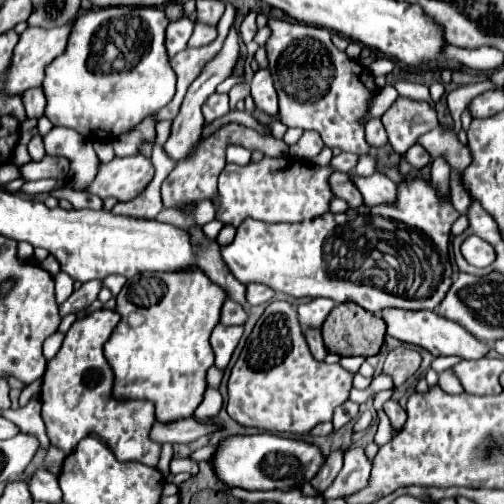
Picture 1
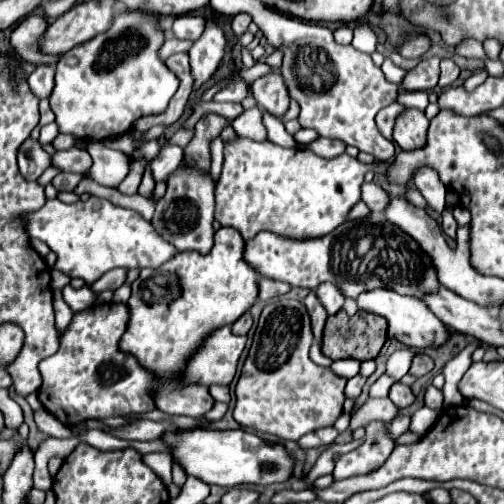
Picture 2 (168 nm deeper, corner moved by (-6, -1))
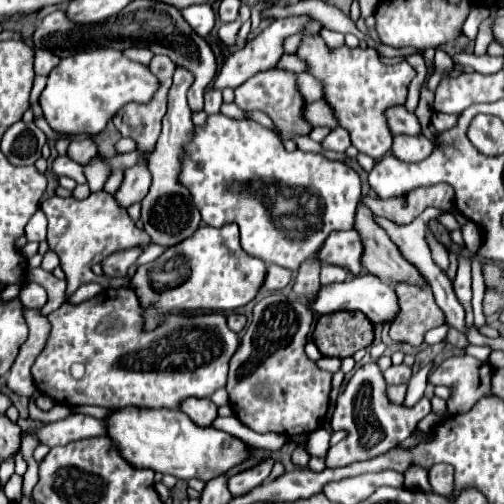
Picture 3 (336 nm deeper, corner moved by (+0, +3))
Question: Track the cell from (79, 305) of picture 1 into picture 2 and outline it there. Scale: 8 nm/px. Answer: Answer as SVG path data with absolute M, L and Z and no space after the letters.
M116 267L116 269L104 273L104 277L100 277L100 279L92 285L92 289L94 289L96 295L98 295L100 291L104 291L104 289L112 289L112 291L114 291L114 289L118 289L118 287L124 285L126 275L128 275L128 269L124 269L124 267Z

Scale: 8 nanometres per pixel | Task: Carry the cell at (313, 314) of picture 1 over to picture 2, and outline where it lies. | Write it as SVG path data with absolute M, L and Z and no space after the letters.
M320 283L316 287L316 295L320 297L320 301L326 307L328 315L338 313L342 309L342 305L344 305L344 295L334 283Z

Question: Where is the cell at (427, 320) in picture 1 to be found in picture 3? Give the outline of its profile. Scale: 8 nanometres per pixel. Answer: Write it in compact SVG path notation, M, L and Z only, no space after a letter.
M370 273L352 277L344 283L334 283L330 287L320 287L318 299L314 303L310 303L310 309L314 309L320 315L344 311L344 309L346 311L362 311L372 323L382 323L382 325L394 323L394 319L398 319L398 311L402 311L398 307L398 297L396 297L394 289Z

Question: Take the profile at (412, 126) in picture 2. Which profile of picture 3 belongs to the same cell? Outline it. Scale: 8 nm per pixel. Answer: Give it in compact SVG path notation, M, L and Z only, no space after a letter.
M424 133L418 135L394 135L392 153L408 163L416 163L426 159L432 153L432 143Z

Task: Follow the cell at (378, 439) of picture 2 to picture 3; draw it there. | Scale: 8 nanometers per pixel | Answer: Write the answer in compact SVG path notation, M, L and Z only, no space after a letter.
M368 363L360 367L350 377L346 389L338 397L336 411L332 415L332 429L344 429L348 431L348 437L328 451L326 467L334 469L334 467L350 465L354 461L368 461L390 451L392 447L408 439L416 429L416 423L432 410L431 402L426 397L422 397L412 409L406 409L402 405L392 405L386 401L384 389L386 389L386 381L376 363Z

